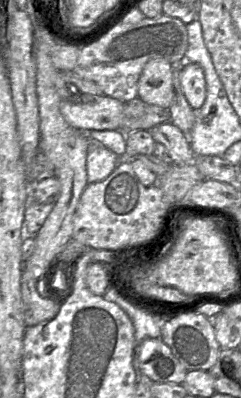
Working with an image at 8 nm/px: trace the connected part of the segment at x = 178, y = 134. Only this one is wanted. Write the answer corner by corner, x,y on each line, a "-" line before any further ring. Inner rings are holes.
171,122
162,123
149,130
155,142
163,144
175,165
184,165
194,160
188,135

